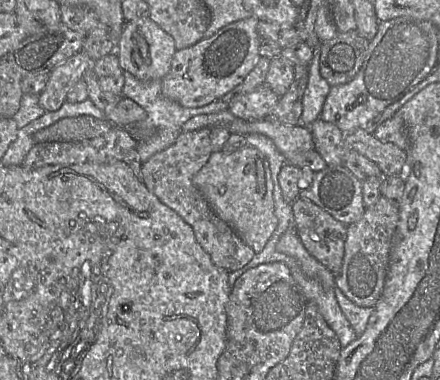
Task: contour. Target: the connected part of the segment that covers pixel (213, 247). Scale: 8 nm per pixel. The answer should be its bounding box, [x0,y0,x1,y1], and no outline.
[141,127,255,272]

